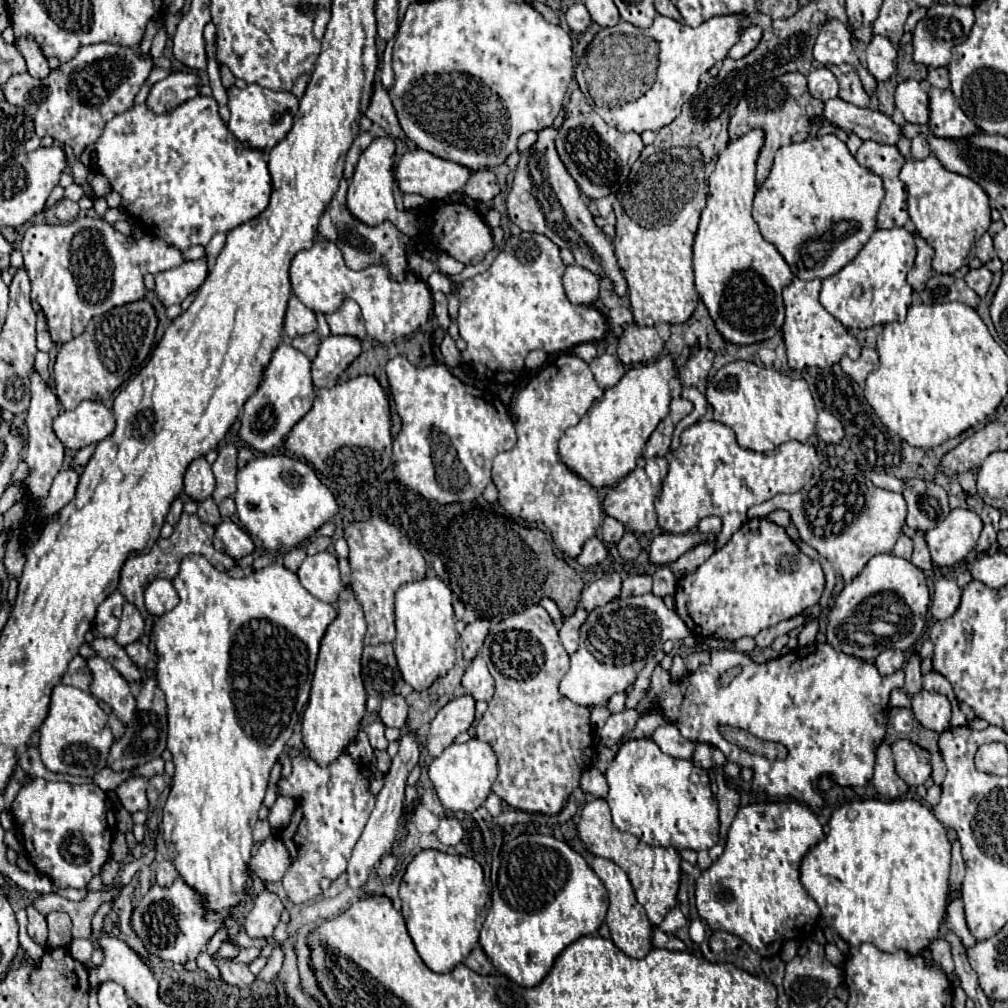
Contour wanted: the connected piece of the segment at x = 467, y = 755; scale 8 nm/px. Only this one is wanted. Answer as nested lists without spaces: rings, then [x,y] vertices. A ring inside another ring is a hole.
[[[476,737],[462,745],[452,743],[440,757],[436,757],[430,763],[428,775],[430,775],[434,789],[446,809],[472,813],[486,801],[486,797],[490,795],[492,783],[496,781],[496,775],[498,775],[496,753],[492,751],[492,747],[488,743],[484,743]]]

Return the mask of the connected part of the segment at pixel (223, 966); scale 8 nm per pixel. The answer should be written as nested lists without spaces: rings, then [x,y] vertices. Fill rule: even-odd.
[[[214,959],[214,963],[218,965],[222,979],[230,985],[250,987],[256,981],[256,977],[250,973],[248,965],[244,965],[244,963],[232,963],[230,959]]]

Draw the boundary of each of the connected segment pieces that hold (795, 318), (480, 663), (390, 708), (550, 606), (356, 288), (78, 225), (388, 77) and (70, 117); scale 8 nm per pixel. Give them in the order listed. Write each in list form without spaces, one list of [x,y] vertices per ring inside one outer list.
[[[794,277],[792,283],[782,293],[784,305],[786,305],[786,321],[784,321],[782,333],[784,333],[784,343],[788,351],[788,365],[792,369],[804,369],[804,367],[826,369],[840,363],[844,355],[848,355],[850,359],[860,357],[858,339],[852,333],[848,333],[848,329],[820,305],[818,301],[820,285],[822,285],[820,279],[802,281]]]
[[[480,655],[466,669],[466,673],[462,677],[462,687],[476,701],[490,701],[492,699],[494,679],[492,679],[492,675],[490,675],[490,671],[488,671],[488,667]]]
[[[392,695],[382,699],[382,709],[380,709],[380,719],[386,727],[406,727],[406,717],[408,717],[408,703],[402,695]]]
[[[542,598],[540,600],[540,605],[543,606],[546,609],[546,611],[549,612],[550,617],[556,624],[560,625],[563,623],[563,615],[558,610],[556,604],[550,598]]]
[[[316,241],[312,249],[300,251],[290,265],[290,281],[294,295],[316,313],[334,313],[344,299],[352,299],[360,305],[362,317],[368,329],[368,337],[378,343],[392,343],[398,337],[406,337],[428,323],[432,311],[432,295],[426,281],[416,277],[410,269],[404,273],[404,281],[394,281],[386,267],[370,265],[362,271],[352,271],[342,257],[342,251],[332,241]]]
[[[76,219],[72,223],[60,223],[60,225],[34,223],[24,231],[20,251],[24,255],[24,267],[28,269],[28,277],[32,283],[32,299],[40,303],[46,315],[48,333],[54,343],[66,343],[72,337],[82,335],[84,327],[92,317],[106,313],[112,307],[140,301],[146,293],[142,281],[146,271],[156,275],[160,271],[180,267],[186,261],[182,251],[178,251],[174,245],[168,245],[166,241],[154,239],[150,235],[136,241],[132,237],[118,233],[110,223],[102,219]]]
[[[388,41],[386,45],[386,51],[384,51],[384,57],[382,57],[382,71],[380,71],[380,83],[386,91],[392,89],[392,83],[394,83],[394,73],[392,73],[392,67],[390,67],[390,57],[392,57],[392,41]]]
[[[94,43],[82,47],[72,61],[60,65],[58,75],[52,71],[52,79],[36,81],[28,73],[18,73],[12,75],[2,89],[4,101],[32,115],[38,137],[50,135],[54,141],[70,145],[74,153],[80,155],[86,145],[92,145],[102,135],[104,125],[114,115],[132,107],[150,71],[152,59],[140,59],[138,47],[128,49],[112,43]]]

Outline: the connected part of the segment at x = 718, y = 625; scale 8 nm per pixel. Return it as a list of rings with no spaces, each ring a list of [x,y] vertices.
[[[748,519],[722,549],[716,549],[698,569],[678,579],[674,599],[678,617],[692,633],[698,635],[700,631],[702,637],[736,641],[744,635],[754,637],[762,629],[768,629],[784,619],[804,613],[818,603],[822,589],[824,573],[820,563],[804,555],[798,545],[788,537],[788,533],[784,533],[784,527],[768,519]]]

